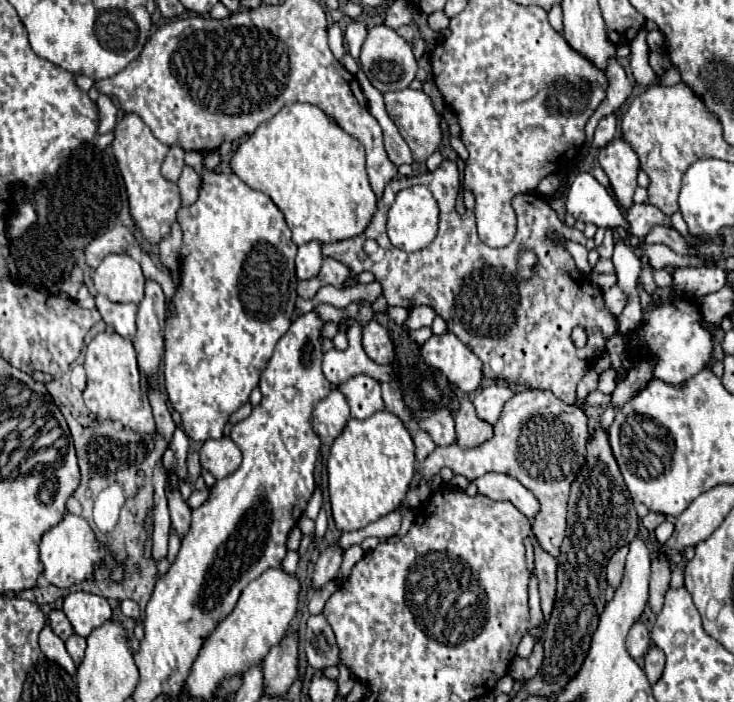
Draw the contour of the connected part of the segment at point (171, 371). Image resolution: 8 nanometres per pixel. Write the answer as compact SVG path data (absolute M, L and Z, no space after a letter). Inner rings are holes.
M203 163L203 183L199 189L199 197L195 203L181 207L177 213L177 223L181 225L183 231L183 243L181 243L181 281L175 287L173 297L169 299L173 311L171 315L167 315L165 321L165 365L163 365L163 373L165 373L165 393L169 397L171 407L181 415L183 419L183 431L187 433L189 439L193 441L207 441L207 439L219 439L223 437L223 427L229 419L231 413L235 413L243 403L249 401L251 391L259 385L261 373L267 367L275 343L279 341L279 337L289 329L293 317L295 317L295 299L297 299L297 277L295 277L295 253L297 253L297 245L291 241L291 231L285 225L283 213L275 207L275 203L263 195L261 191L251 189L247 183L243 183L237 175L233 173L217 173L205 167Z

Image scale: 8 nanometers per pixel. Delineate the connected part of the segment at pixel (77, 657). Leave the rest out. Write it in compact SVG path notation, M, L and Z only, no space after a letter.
M71 635L67 641L65 641L65 647L67 647L67 653L73 657L75 663L81 663L83 659L83 653L85 653L85 639L79 637L79 635Z

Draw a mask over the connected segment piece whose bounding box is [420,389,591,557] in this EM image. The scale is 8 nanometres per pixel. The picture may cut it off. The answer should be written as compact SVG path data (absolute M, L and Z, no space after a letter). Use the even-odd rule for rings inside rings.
M525 389L505 403L499 421L495 423L495 435L487 443L475 449L461 449L459 445L435 447L435 451L420 465L420 485L445 465L469 481L487 471L505 473L517 479L539 499L541 505L539 513L533 517L533 537L543 551L557 557L565 539L569 487L585 463L589 437L587 415L577 405L563 403L551 391Z

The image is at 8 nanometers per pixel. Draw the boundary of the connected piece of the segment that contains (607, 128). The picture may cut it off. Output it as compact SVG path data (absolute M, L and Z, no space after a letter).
M611 113L599 121L599 125L595 129L595 137L593 137L593 147L597 147L597 149L605 147L609 141L613 141L615 131L617 131L617 115Z

